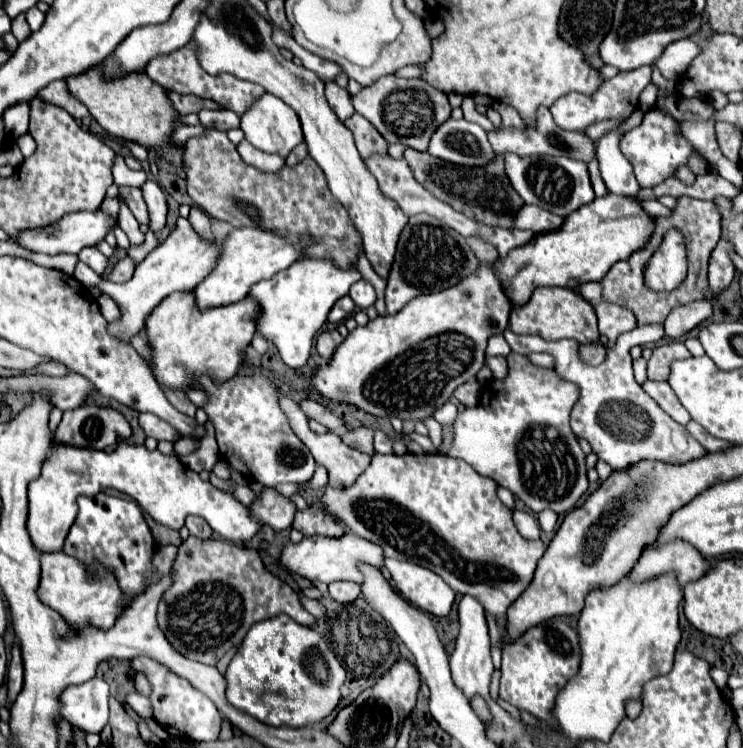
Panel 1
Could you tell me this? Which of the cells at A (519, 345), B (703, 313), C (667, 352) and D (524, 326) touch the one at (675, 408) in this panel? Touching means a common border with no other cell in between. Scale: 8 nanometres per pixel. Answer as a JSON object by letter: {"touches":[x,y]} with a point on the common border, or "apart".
{"A":{"touches":[660,406]},"B":"apart","C":{"touches":[656,380]},"D":"apart"}

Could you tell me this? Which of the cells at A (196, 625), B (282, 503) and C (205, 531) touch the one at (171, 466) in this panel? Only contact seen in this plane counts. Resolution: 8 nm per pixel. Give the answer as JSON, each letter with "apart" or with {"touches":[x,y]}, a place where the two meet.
{"A":{"touches":[229,540]},"B":{"touches":[254,517]},"C":{"touches":[200,517]}}

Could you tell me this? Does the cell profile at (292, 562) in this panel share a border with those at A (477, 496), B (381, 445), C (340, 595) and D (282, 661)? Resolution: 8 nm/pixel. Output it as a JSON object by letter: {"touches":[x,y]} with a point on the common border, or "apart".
{"A":{"touches":[368,541]},"B":"apart","C":{"touches":[345,580]},"D":"apart"}

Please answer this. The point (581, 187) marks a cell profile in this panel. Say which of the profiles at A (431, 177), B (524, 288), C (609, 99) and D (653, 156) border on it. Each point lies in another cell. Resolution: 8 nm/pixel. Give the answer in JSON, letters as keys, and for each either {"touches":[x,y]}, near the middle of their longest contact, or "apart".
{"A":{"touches":[509,181]},"B":{"touches":[579,207]},"C":"apart","D":"apart"}

